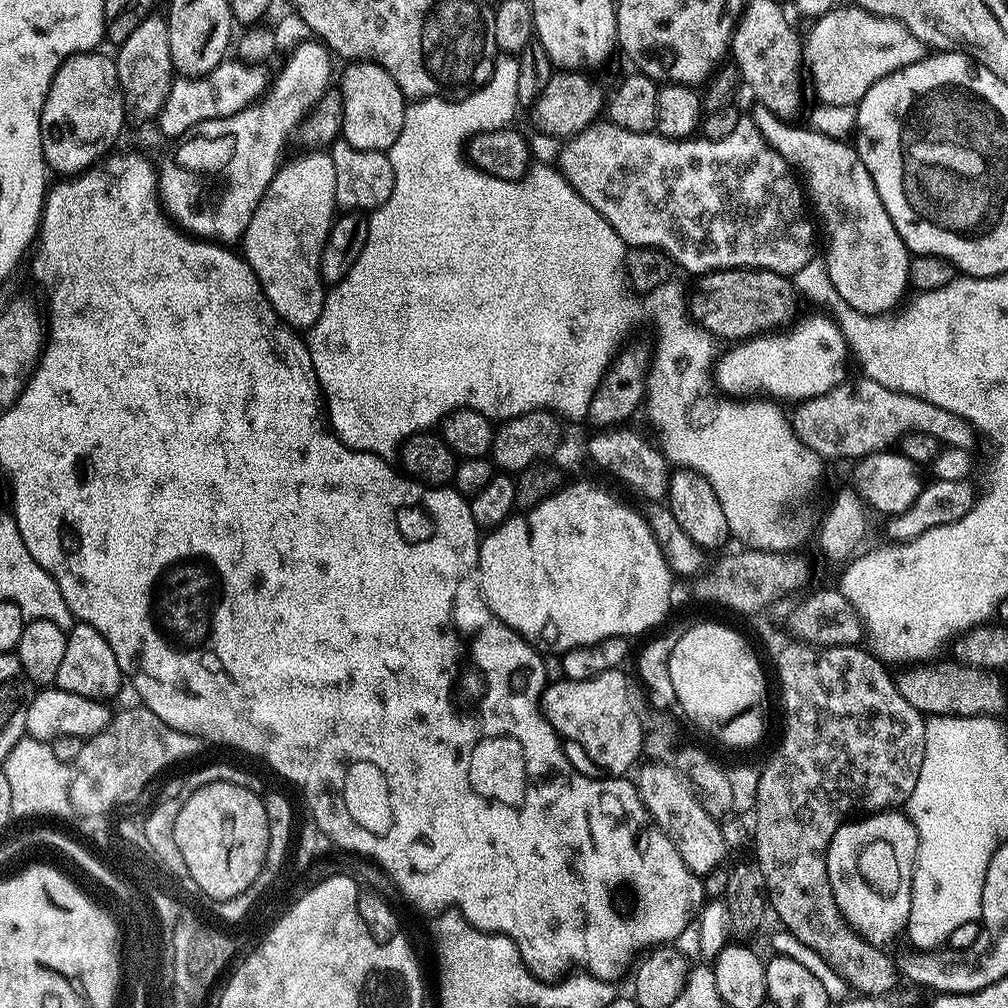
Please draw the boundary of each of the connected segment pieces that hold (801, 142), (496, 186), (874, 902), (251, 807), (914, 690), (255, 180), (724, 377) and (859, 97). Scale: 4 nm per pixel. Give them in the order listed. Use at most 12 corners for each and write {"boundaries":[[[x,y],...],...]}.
{"boundaries":[[[753,103],[798,173],[840,298],[873,318],[910,253],[851,143]],[[520,61],[405,107],[307,329],[392,458],[459,408],[583,421],[636,304],[555,167],[466,142]],[[903,811],[840,825],[838,910],[867,944],[908,927],[918,834]],[[212,784],[176,820],[200,896],[258,878],[270,838],[256,799]],[[912,662],[898,694],[928,718],[999,717],[999,675]],[[309,38],[159,165],[185,233],[232,246],[334,80]],[[833,317],[797,319],[715,361],[729,398],[809,400],[846,379]],[[855,6],[815,17],[802,64],[822,104],[859,105],[924,59],[897,20]]]}

